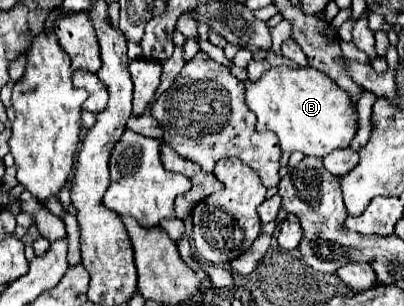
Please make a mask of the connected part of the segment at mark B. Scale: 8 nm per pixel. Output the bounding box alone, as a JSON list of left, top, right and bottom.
[245,66,359,158]

